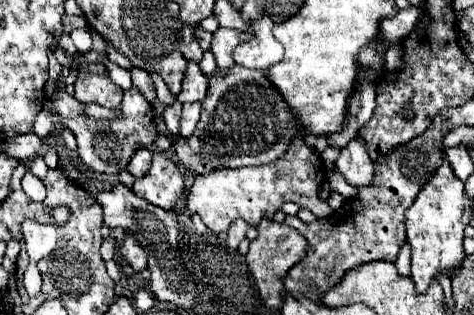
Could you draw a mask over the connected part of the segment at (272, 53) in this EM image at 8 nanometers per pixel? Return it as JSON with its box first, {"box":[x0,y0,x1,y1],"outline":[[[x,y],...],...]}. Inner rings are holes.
{"box":[234,18,282,70],"outline":[[[270,18],[254,20],[252,22],[254,40],[238,44],[234,48],[234,62],[244,68],[256,68],[256,70],[270,70],[274,64],[282,60],[282,46],[276,42],[272,34],[272,22]]]}

